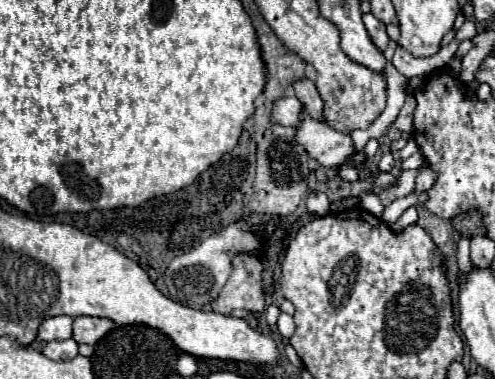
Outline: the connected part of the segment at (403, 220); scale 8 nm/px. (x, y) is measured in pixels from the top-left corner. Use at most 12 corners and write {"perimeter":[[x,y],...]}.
{"perimeter":[[410,207],[392,225],[394,233],[404,231],[418,219],[416,207]]}

